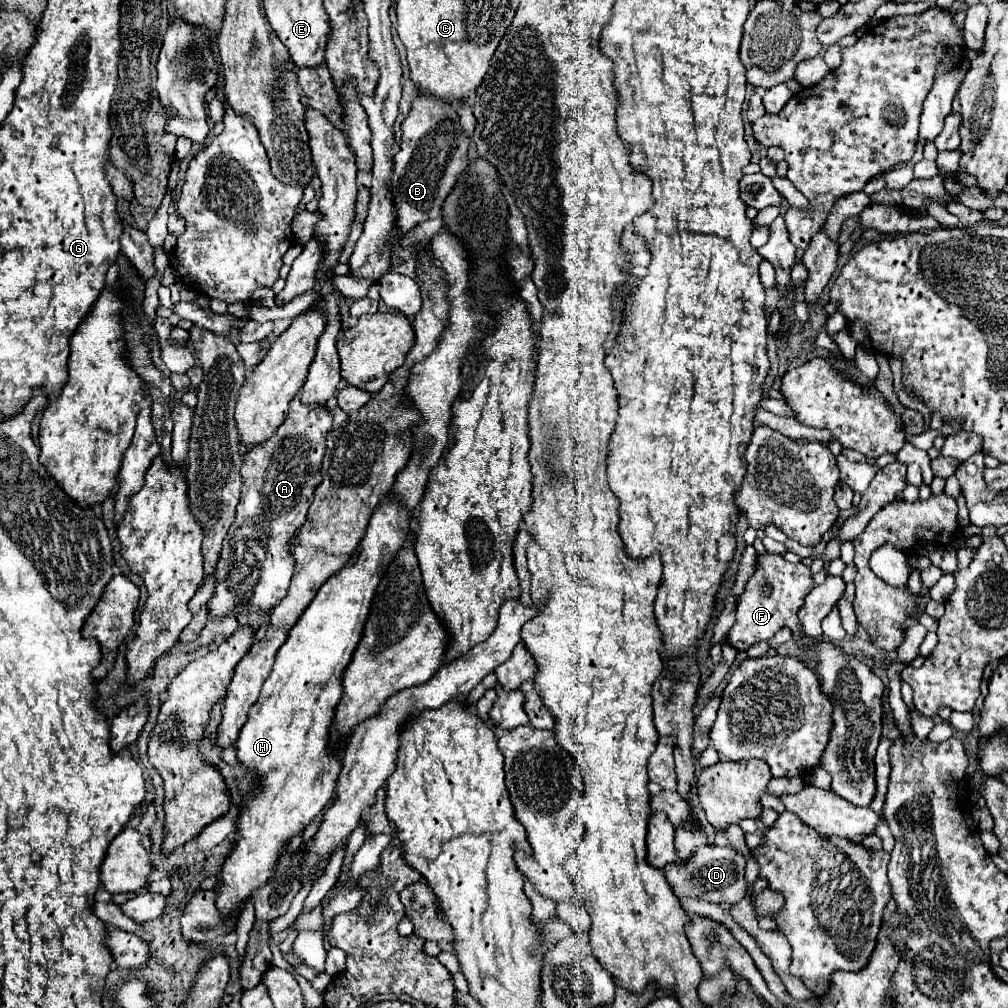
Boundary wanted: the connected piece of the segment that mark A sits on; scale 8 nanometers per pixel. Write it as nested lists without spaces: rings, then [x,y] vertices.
[[[299,397],[293,399],[291,411],[285,423],[265,441],[249,449],[243,457],[243,495],[237,505],[237,519],[233,523],[233,533],[227,533],[223,541],[223,551],[217,563],[217,583],[215,593],[209,599],[209,619],[221,621],[231,613],[251,611],[251,613],[269,613],[285,597],[291,575],[293,575],[293,557],[289,557],[287,547],[295,531],[305,523],[309,505],[313,503],[313,493],[321,483],[321,459],[325,455],[325,437],[333,417],[323,405],[303,405]]]

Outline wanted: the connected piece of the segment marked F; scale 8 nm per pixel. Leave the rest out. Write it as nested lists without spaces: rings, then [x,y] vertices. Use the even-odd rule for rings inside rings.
[[[771,553],[759,557],[755,575],[749,579],[743,595],[739,597],[737,621],[729,631],[727,643],[741,651],[747,651],[753,643],[771,639],[783,627],[793,631],[793,639],[803,639],[805,631],[801,629],[797,611],[801,609],[801,605],[805,603],[805,597],[809,595],[809,591],[813,587],[815,587],[815,583],[811,579],[811,569],[805,567],[803,563],[797,563],[797,565],[787,563],[781,555],[771,555]],[[765,585],[771,587],[771,595],[763,593]]]

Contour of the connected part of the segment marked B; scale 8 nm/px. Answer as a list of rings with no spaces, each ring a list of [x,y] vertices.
[[[425,93],[413,101],[413,109],[401,129],[401,151],[393,157],[391,191],[397,209],[397,225],[401,231],[411,231],[425,219],[441,217],[441,203],[453,191],[465,165],[469,165],[469,139],[459,125],[457,111],[449,107],[449,103]]]

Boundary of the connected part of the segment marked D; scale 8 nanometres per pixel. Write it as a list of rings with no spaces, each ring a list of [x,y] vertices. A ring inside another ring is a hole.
[[[705,845],[701,847],[689,863],[685,865],[667,865],[665,879],[669,881],[671,889],[677,897],[697,897],[709,903],[739,903],[747,895],[747,881],[745,881],[745,857],[737,853],[733,847],[717,847],[717,845]]]

